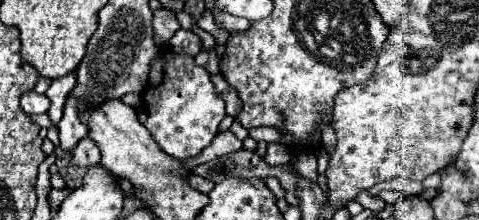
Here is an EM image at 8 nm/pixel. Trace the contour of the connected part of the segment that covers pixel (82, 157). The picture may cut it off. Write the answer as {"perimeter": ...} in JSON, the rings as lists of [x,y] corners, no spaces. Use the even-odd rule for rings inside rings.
{"perimeter":[[[82,138],[72,150],[72,164],[80,168],[90,168],[100,162],[100,150],[88,138]]]}

